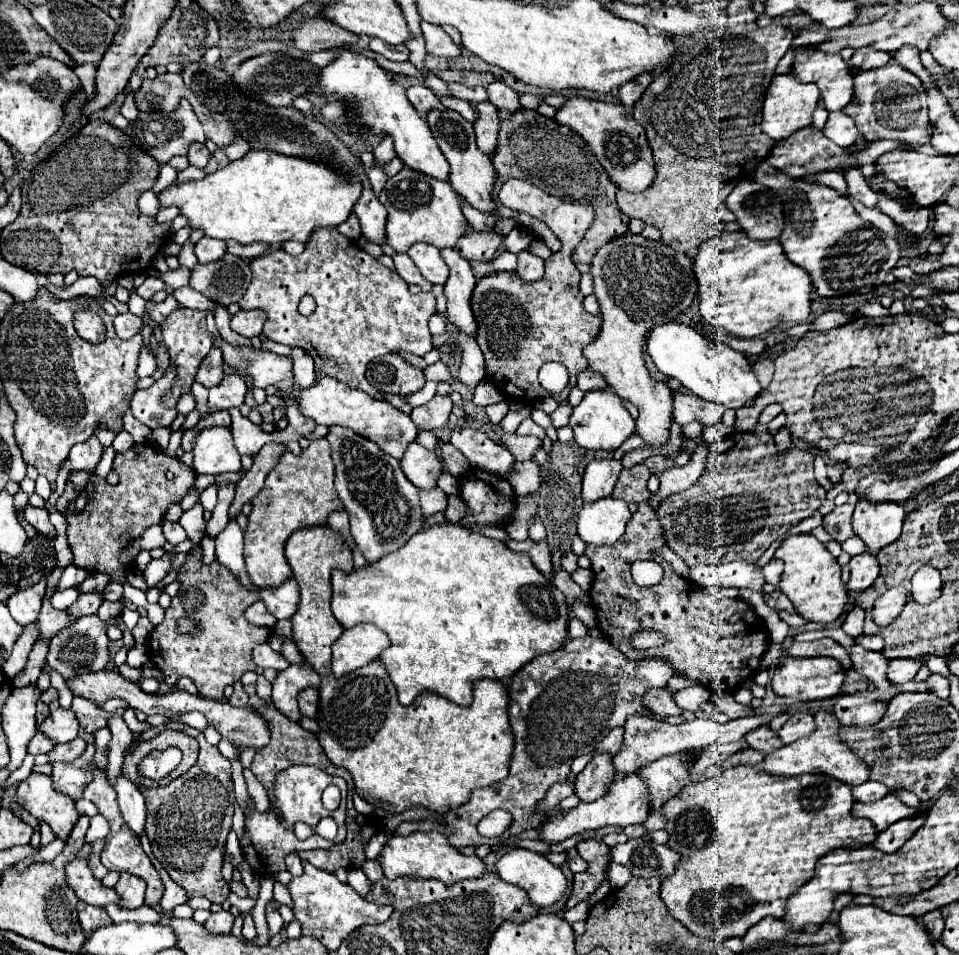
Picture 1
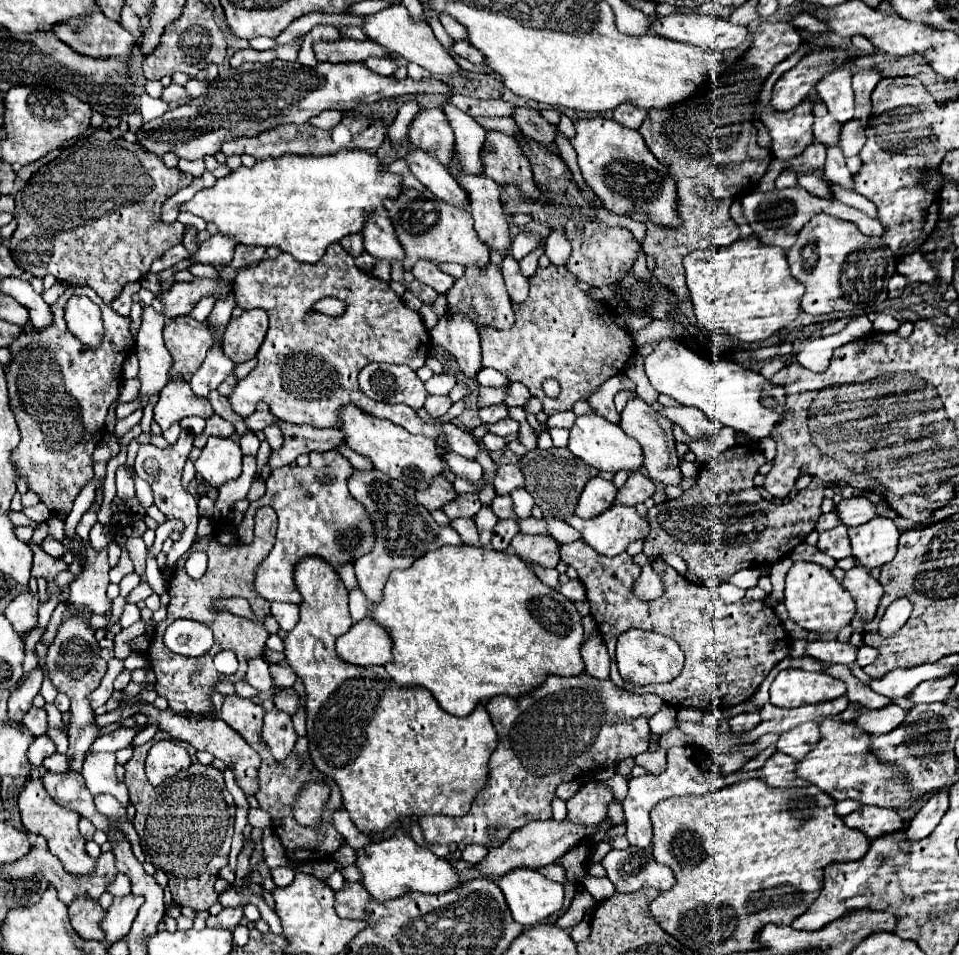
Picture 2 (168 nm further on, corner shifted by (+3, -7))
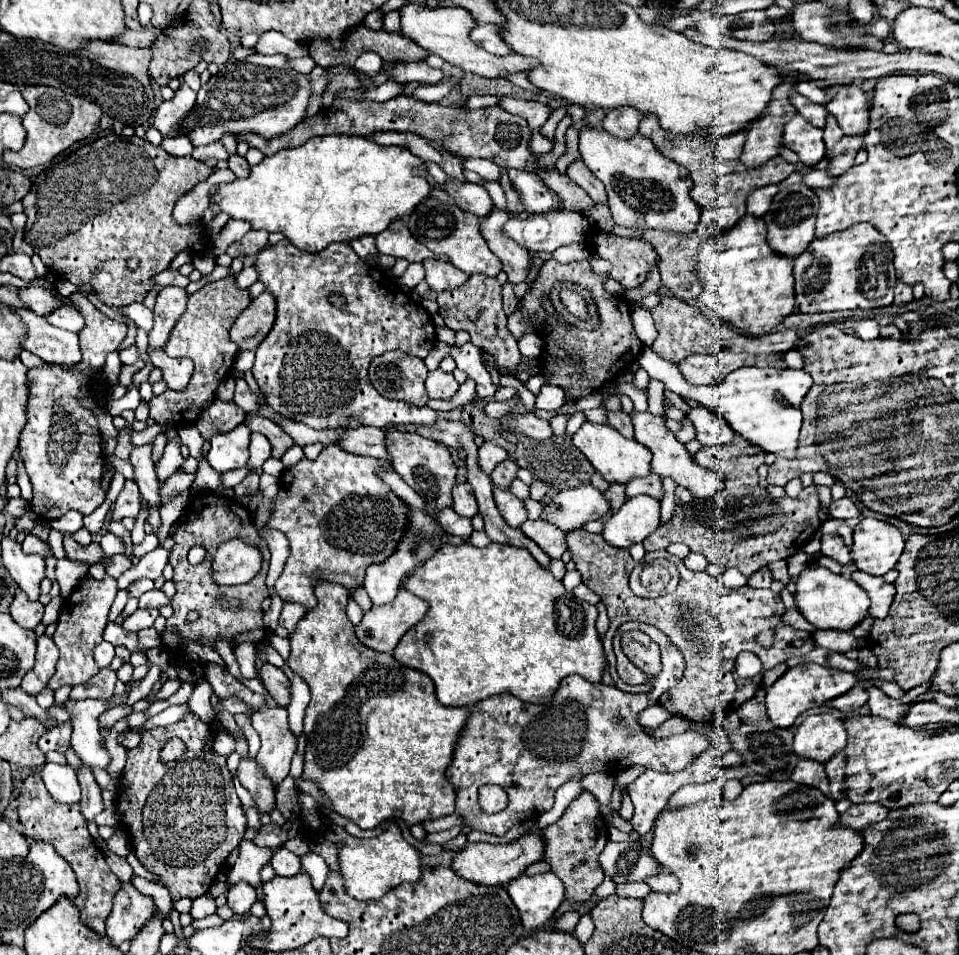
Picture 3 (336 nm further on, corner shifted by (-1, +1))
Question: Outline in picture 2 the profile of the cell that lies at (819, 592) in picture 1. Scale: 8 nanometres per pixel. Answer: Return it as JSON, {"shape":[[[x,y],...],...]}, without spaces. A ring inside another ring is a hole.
{"shape":[[[796,561],[792,569],[788,571],[784,593],[786,593],[784,603],[786,603],[790,619],[802,629],[812,631],[812,633],[838,633],[842,627],[850,625],[856,613],[852,595],[846,593],[846,589],[832,577],[828,569],[816,563]]]}

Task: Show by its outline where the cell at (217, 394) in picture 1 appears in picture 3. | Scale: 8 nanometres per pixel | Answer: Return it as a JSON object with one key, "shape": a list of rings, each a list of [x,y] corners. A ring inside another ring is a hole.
{"shape":[[[282,239],[280,243],[260,251],[254,269],[258,269],[258,281],[264,283],[266,291],[276,299],[276,321],[268,337],[256,349],[252,373],[260,385],[260,391],[268,399],[268,405],[276,413],[306,423],[312,429],[346,429],[360,425],[384,429],[390,423],[422,427],[436,425],[440,417],[434,409],[386,399],[378,395],[374,385],[368,381],[368,365],[374,357],[400,349],[408,355],[424,359],[436,343],[436,327],[428,311],[422,305],[414,303],[390,275],[376,271],[364,263],[348,243],[334,243],[322,253],[304,253],[296,249],[288,239]],[[330,293],[342,293],[348,301],[346,307],[338,309],[330,305]]]}

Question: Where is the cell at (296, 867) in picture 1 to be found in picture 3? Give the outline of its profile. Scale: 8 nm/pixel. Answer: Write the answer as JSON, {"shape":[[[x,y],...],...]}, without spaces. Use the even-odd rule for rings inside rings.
{"shape":[[[286,847],[276,849],[276,853],[270,859],[270,865],[274,867],[276,875],[280,877],[294,877],[300,871],[300,859]]]}

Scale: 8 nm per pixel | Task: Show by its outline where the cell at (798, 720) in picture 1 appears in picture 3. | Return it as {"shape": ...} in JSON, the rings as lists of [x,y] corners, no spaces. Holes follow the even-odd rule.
{"shape":[[[836,713],[808,715],[794,733],[794,753],[826,763],[846,745],[846,729]]]}

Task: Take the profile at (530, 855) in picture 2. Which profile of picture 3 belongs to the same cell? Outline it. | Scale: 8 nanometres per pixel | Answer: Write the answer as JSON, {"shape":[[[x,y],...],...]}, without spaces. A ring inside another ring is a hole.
{"shape":[[[534,823],[532,829],[528,829],[524,835],[520,835],[518,839],[512,839],[508,843],[468,843],[462,851],[456,853],[454,861],[452,861],[452,869],[462,875],[464,879],[470,879],[474,883],[480,885],[506,885],[508,881],[520,877],[526,867],[530,867],[532,863],[540,861],[544,857],[544,837],[538,829],[538,825]]]}

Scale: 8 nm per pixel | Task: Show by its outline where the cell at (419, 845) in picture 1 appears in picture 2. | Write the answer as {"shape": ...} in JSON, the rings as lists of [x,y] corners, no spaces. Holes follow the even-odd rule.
{"shape":[[[396,829],[390,839],[384,839],[380,843],[368,843],[366,847],[358,849],[356,867],[360,871],[360,883],[364,885],[364,889],[380,903],[400,897],[408,891],[442,893],[458,887],[460,883],[456,869],[446,859],[440,859],[430,849],[416,845],[412,837],[406,835],[402,829]]]}

